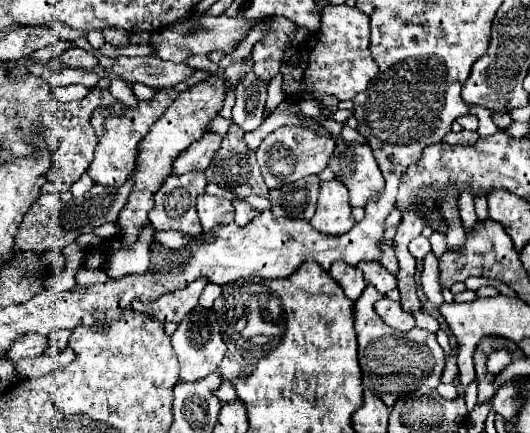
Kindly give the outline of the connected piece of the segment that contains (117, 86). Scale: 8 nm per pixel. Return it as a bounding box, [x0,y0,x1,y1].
[109,78,138,108]

